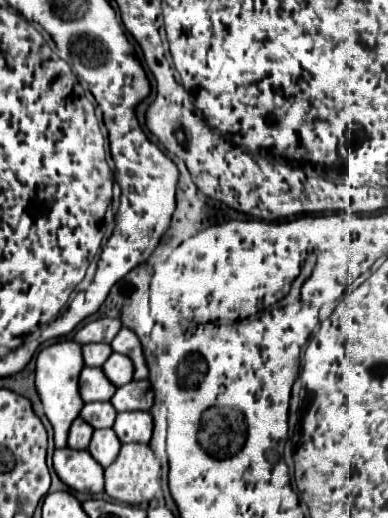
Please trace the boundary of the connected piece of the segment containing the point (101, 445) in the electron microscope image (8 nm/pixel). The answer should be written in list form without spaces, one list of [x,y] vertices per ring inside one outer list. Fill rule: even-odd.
[[[95,430],[93,432],[89,452],[103,468],[107,468],[117,458],[119,448],[121,448],[121,442],[113,430]]]

